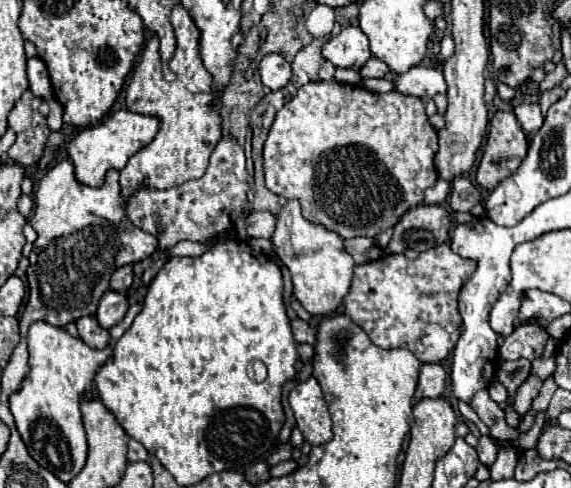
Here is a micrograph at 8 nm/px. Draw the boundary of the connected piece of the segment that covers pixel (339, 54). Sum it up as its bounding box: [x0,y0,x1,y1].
[323,27,371,69]

